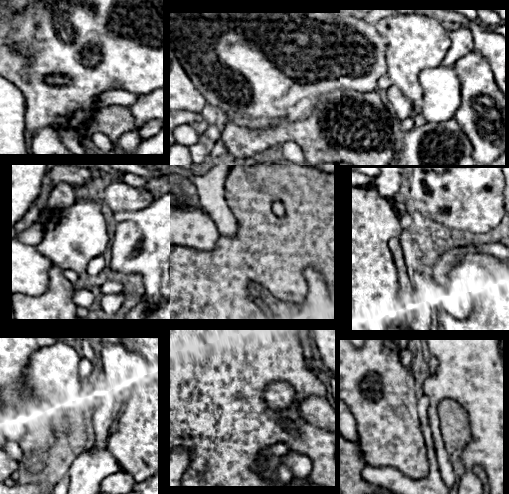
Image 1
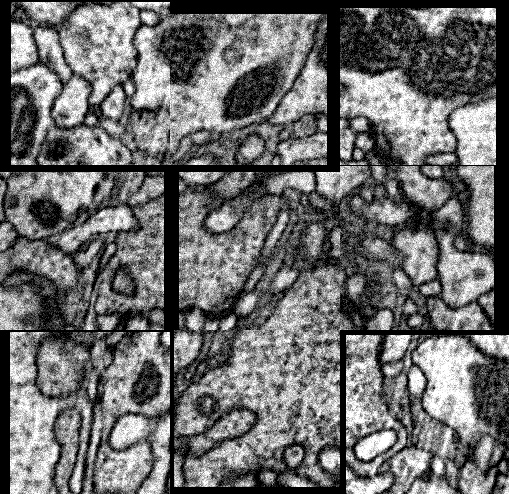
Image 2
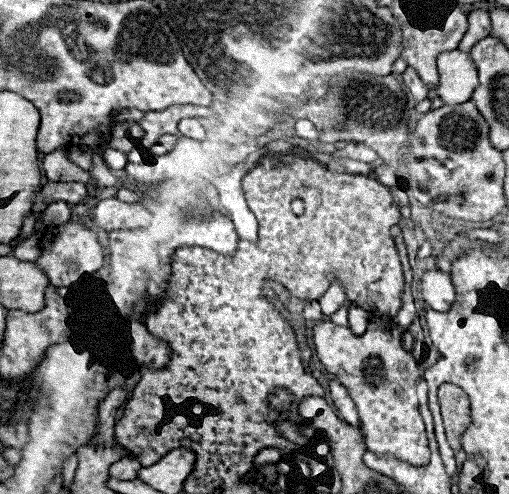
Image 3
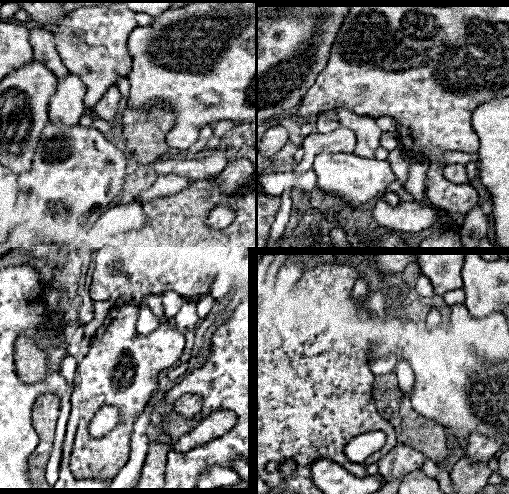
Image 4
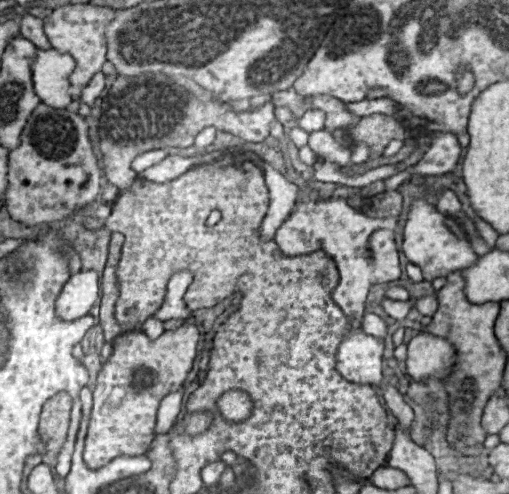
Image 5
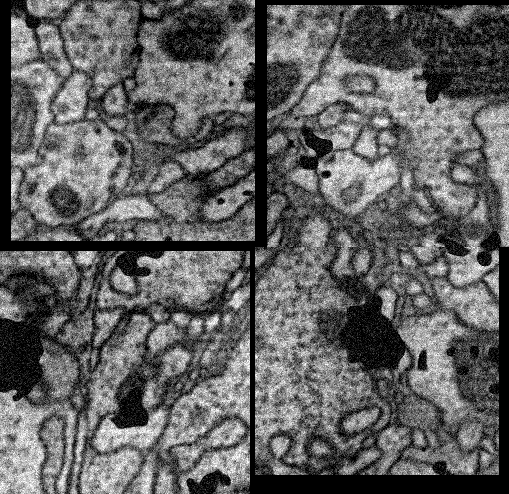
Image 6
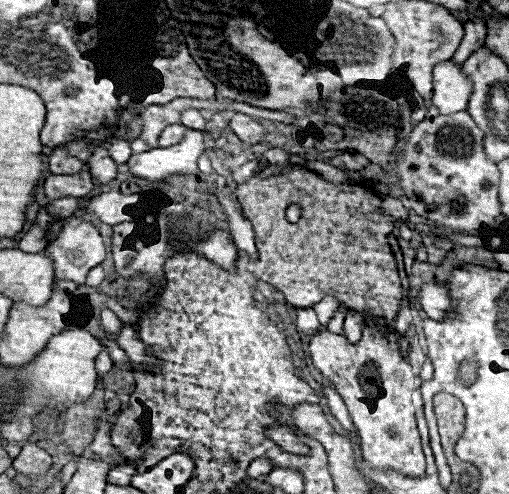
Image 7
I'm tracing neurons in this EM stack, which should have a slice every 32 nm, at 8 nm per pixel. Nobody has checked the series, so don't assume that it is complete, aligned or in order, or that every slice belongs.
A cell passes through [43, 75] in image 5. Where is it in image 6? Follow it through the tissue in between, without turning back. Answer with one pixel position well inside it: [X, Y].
[70, 105]

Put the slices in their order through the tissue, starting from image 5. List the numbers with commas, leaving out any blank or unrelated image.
5, 1, 3, 7, 4, 2, 6

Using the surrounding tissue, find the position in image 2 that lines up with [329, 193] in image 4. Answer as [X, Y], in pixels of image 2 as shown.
[328, 192]

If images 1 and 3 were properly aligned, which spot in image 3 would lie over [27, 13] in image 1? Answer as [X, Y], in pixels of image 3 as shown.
[39, 30]

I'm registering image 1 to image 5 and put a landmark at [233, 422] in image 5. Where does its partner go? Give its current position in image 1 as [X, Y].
[280, 411]

